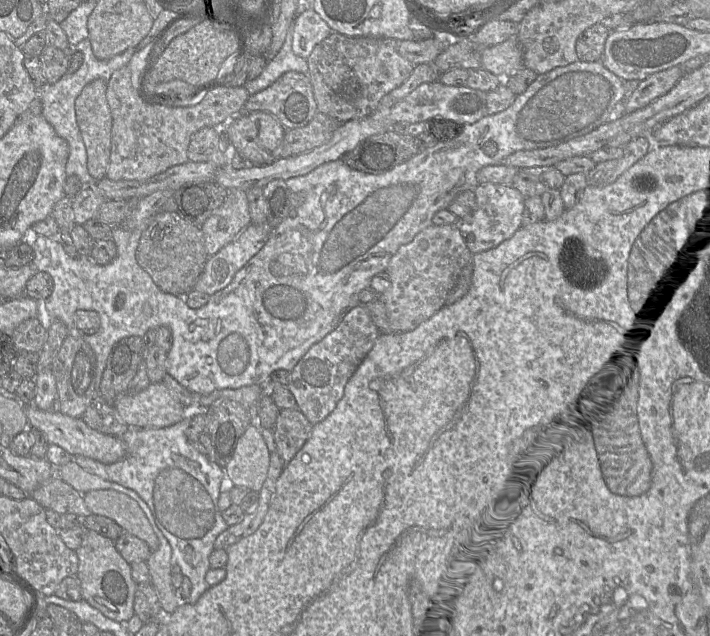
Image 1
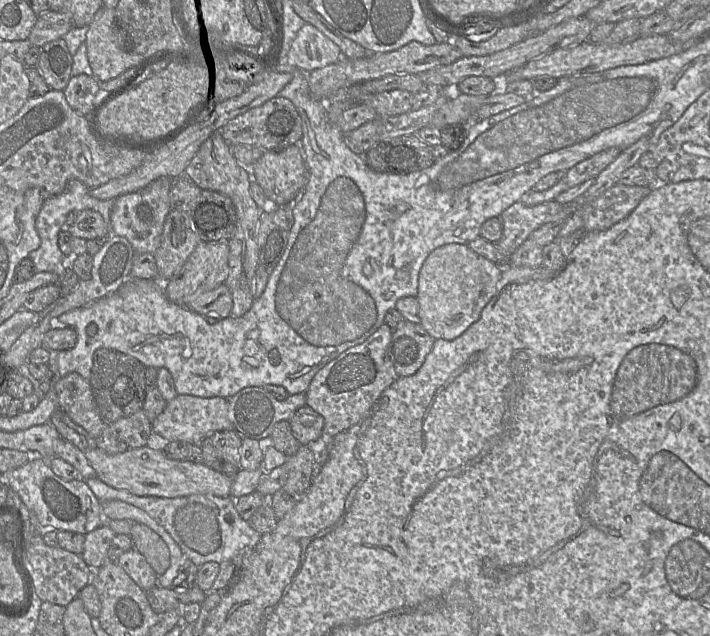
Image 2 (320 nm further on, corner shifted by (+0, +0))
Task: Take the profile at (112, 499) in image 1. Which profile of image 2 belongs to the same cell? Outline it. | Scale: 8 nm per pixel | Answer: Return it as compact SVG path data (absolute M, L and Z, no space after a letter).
M134 521L129 537L133 548L144 556L155 573L163 575L171 565L171 555L165 541L148 526Z

